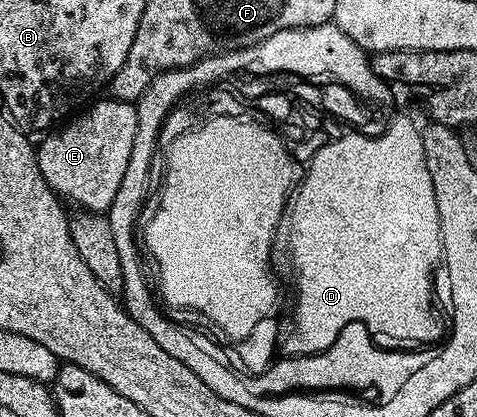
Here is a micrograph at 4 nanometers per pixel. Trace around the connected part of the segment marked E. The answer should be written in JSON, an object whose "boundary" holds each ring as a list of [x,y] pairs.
{"boundary":[[[96,101],[81,111],[86,113],[78,112],[53,131],[58,133],[50,132],[50,137],[42,145],[38,144],[35,152],[43,179],[47,179],[58,197],[70,206],[77,205],[73,207],[78,210],[105,215],[111,207],[111,199],[115,199],[115,191],[119,191],[124,173],[127,172],[127,162],[131,160],[137,106],[132,101]]]}

